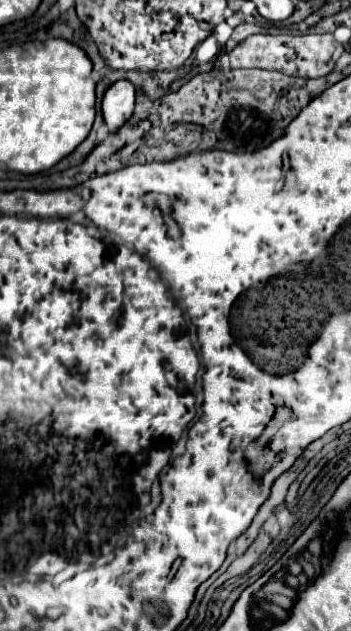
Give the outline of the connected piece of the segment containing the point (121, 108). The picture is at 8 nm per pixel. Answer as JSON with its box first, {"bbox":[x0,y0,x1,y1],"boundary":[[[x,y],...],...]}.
{"bbox":[102,80,134,134],"boundary":[[[128,80],[114,82],[104,98],[102,98],[102,116],[108,126],[108,132],[114,134],[124,126],[124,122],[132,116],[134,112],[134,84]]]}

